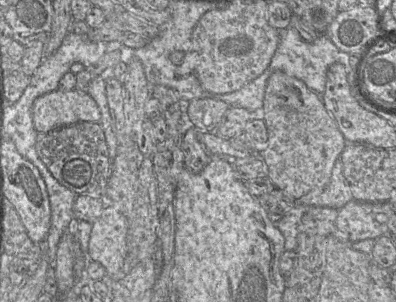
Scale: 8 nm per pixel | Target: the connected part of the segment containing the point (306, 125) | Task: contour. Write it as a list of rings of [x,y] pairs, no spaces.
[[[275,71],[267,81],[262,110],[255,116],[260,116],[267,128],[267,147],[260,157],[275,188],[294,200],[313,190],[323,190],[347,142],[326,110],[322,94],[313,92],[294,77]]]

